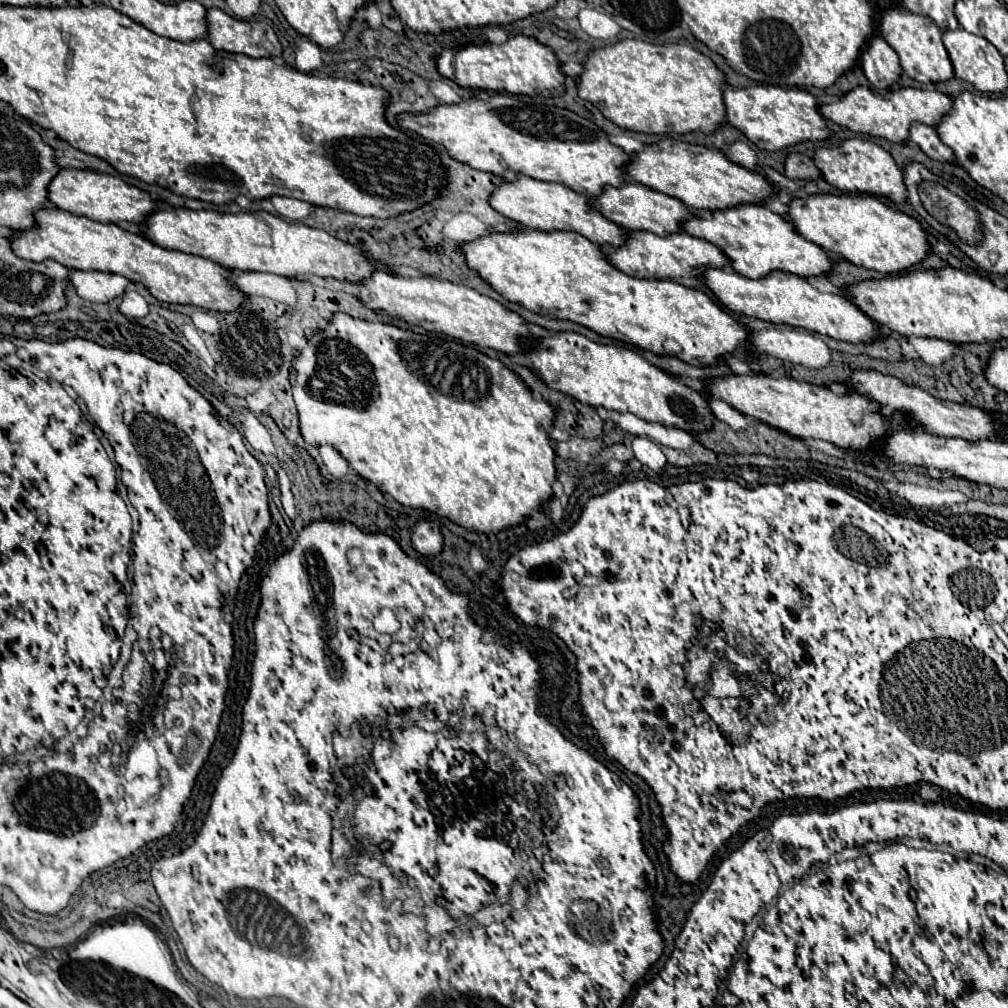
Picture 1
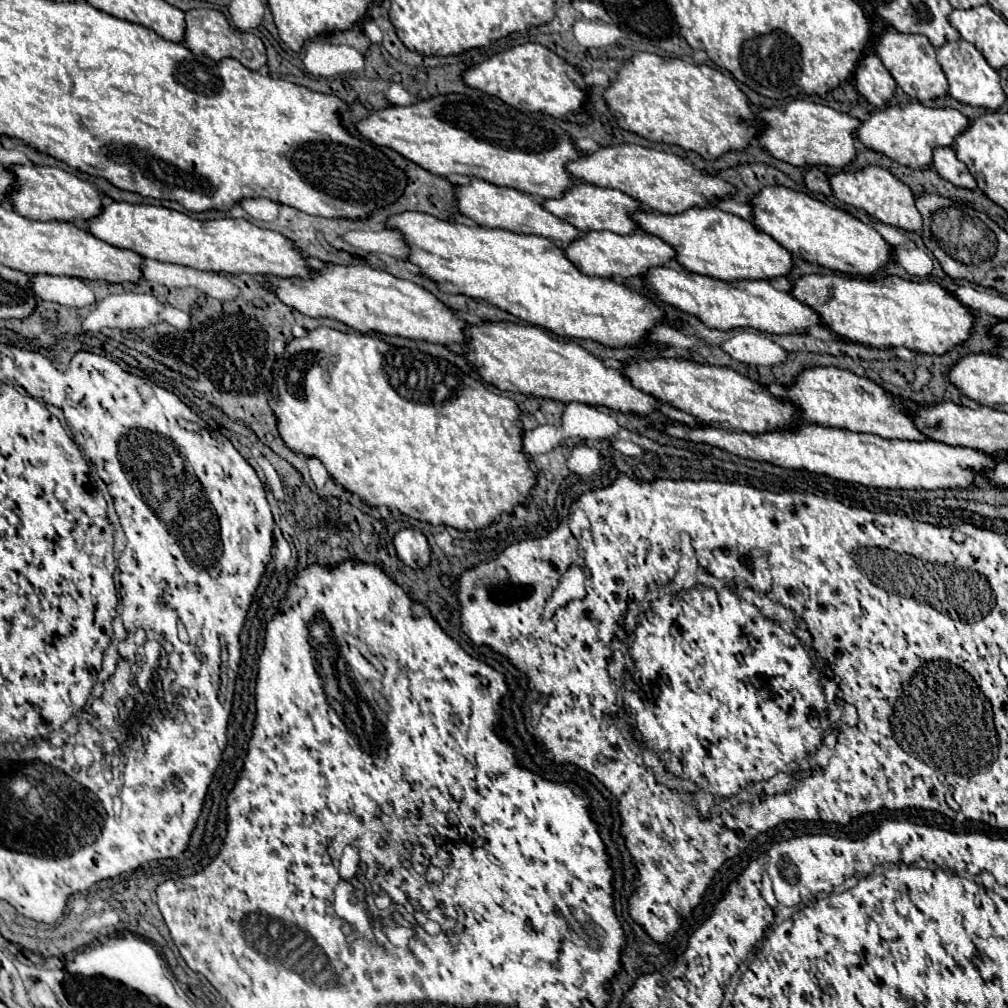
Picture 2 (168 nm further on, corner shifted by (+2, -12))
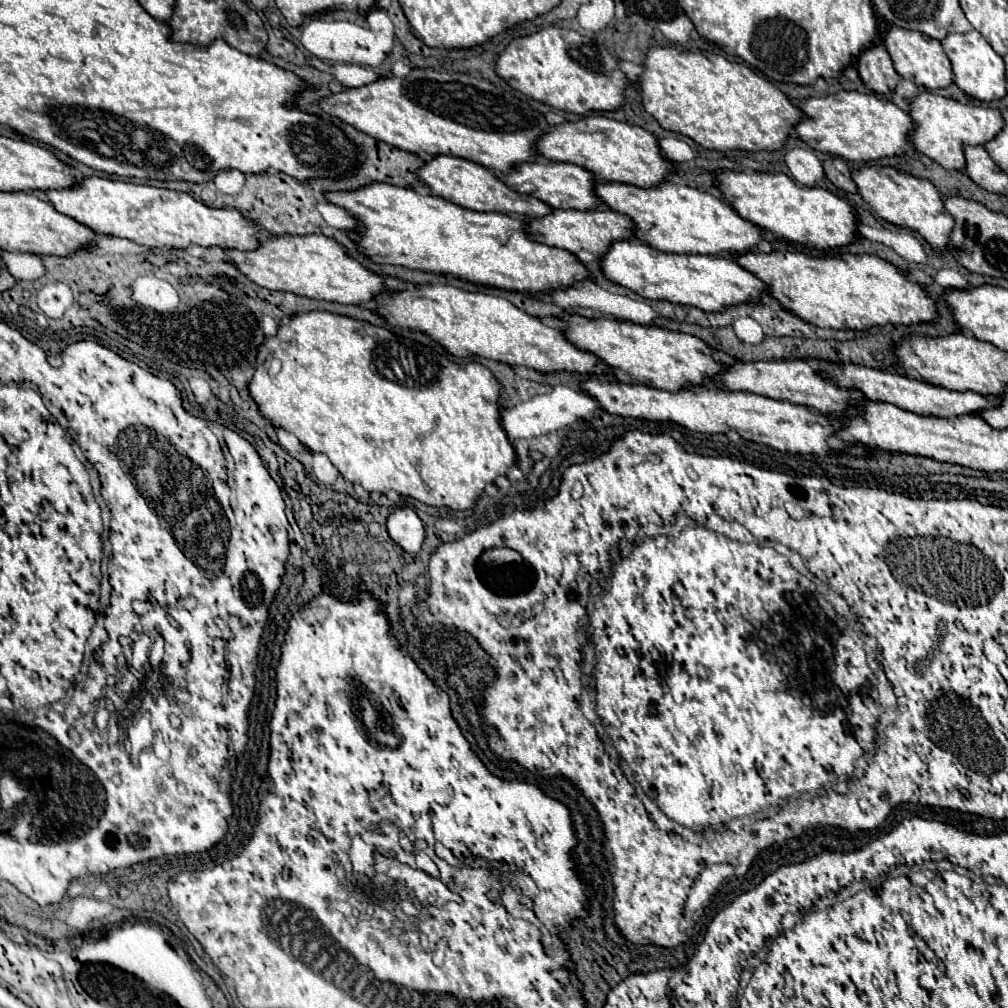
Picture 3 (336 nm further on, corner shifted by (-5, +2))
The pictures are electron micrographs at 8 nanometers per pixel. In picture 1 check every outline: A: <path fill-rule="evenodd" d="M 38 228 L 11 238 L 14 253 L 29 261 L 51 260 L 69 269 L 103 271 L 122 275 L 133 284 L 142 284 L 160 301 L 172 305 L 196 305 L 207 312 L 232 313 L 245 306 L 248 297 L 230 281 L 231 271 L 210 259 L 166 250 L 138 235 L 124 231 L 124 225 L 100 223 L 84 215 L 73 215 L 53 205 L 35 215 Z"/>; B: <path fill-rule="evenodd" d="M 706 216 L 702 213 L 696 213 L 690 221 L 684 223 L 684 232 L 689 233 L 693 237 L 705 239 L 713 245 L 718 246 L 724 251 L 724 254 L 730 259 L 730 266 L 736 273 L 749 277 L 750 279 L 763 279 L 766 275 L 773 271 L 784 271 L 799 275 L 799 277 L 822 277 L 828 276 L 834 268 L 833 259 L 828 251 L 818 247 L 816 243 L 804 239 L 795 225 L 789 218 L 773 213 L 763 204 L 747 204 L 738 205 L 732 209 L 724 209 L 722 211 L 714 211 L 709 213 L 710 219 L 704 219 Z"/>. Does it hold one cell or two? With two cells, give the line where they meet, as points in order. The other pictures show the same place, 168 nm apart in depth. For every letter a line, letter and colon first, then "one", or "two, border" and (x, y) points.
A: one
B: one

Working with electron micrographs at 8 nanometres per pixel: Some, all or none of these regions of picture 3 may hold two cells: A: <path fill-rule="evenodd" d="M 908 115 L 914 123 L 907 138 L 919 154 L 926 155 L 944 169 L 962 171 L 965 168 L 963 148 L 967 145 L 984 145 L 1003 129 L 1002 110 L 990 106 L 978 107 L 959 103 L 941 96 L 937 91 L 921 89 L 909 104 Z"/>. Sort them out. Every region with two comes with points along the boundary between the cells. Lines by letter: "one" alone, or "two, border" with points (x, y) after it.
A: one

